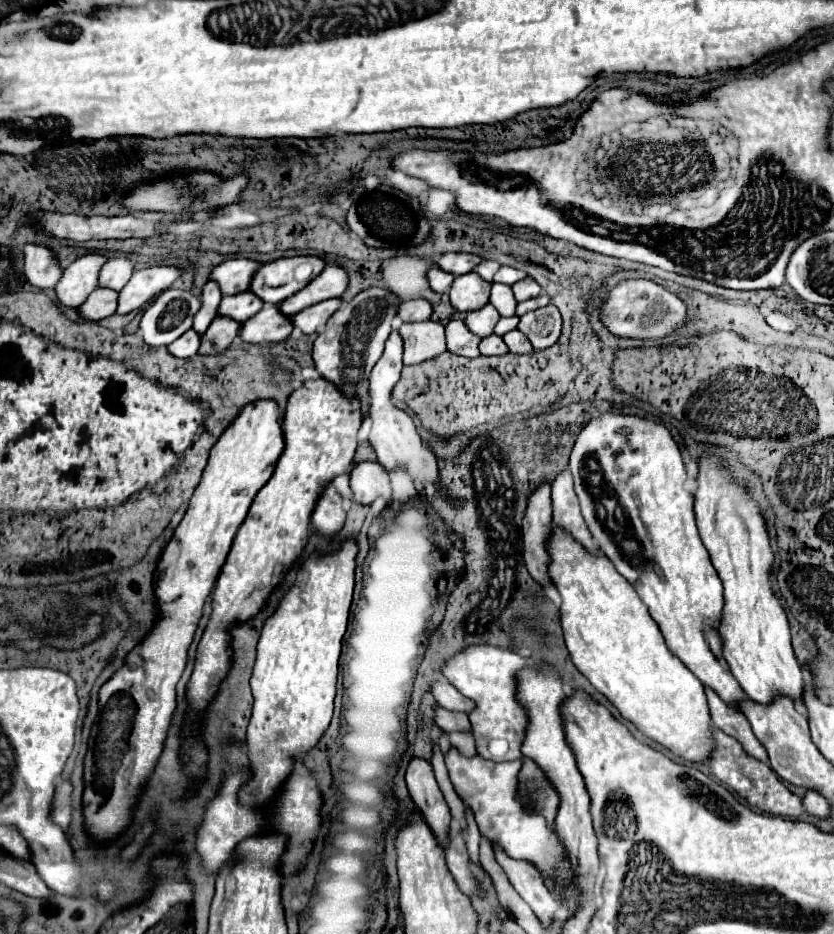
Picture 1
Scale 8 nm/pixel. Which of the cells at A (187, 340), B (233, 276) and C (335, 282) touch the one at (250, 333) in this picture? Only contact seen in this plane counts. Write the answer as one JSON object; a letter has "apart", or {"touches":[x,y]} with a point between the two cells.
{"A":"apart","B":"apart","C":{"touches":[282,312]}}

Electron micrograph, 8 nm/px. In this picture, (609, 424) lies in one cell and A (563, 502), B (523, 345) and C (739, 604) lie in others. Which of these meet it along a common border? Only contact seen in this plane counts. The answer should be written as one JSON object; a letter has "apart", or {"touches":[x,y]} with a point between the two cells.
{"A":{"touches":[582,514]},"B":"apart","C":{"touches":[723,600]}}

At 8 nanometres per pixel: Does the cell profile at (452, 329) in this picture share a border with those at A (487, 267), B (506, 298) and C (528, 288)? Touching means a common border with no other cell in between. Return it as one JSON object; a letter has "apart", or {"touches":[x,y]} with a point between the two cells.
{"A":"apart","B":"apart","C":"apart"}

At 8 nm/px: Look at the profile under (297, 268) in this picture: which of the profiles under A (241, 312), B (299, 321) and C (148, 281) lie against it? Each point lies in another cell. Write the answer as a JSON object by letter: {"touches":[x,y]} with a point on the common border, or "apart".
{"A":{"touches":[257,296]},"B":"apart","C":"apart"}

